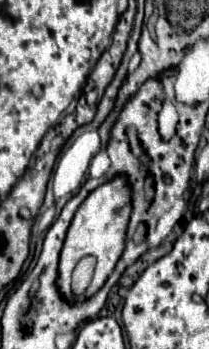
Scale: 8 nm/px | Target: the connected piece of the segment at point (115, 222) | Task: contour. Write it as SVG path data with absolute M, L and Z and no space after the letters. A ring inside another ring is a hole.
M115 175L107 183L99 185L79 205L79 209L71 221L71 227L67 231L67 239L65 239L65 245L61 251L61 259L59 259L59 289L69 301L73 301L71 273L83 255L95 255L97 257L93 281L87 287L85 297L91 297L105 283L105 279L111 275L115 263L119 261L119 257L125 249L125 233L127 233L129 217L131 217L131 185L127 183L127 179L123 179L123 175Z

